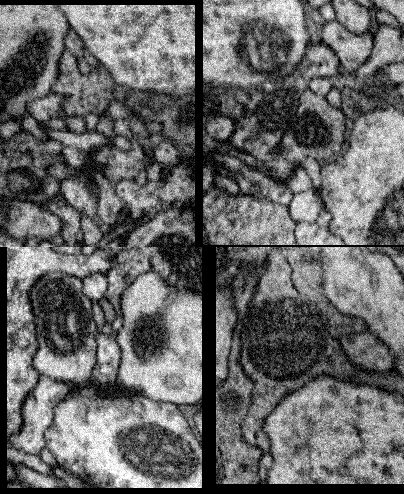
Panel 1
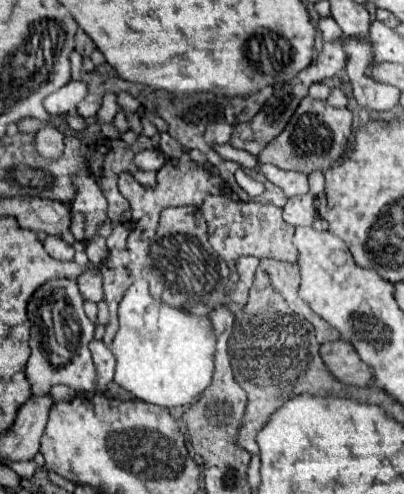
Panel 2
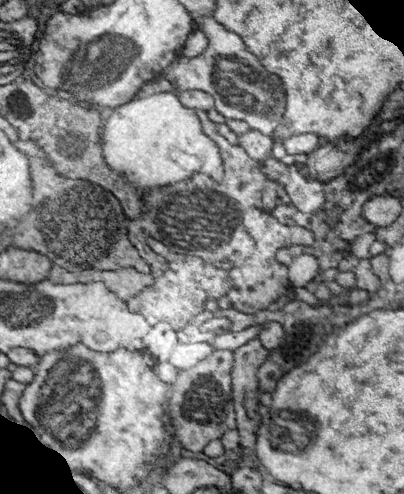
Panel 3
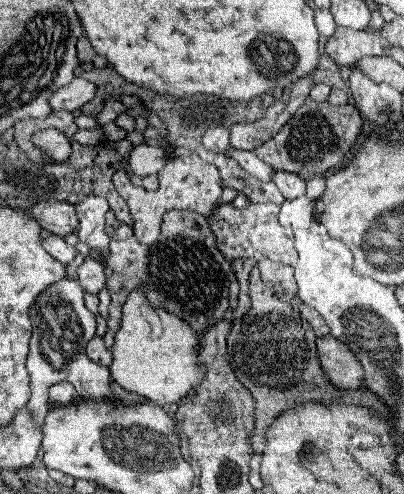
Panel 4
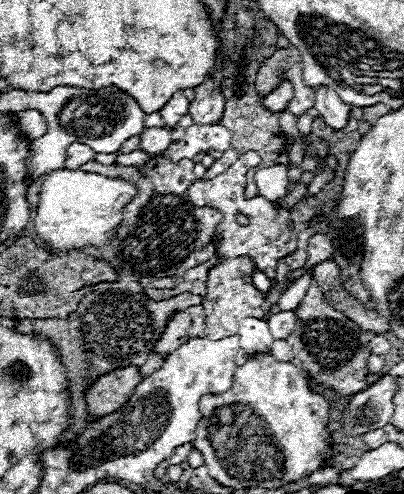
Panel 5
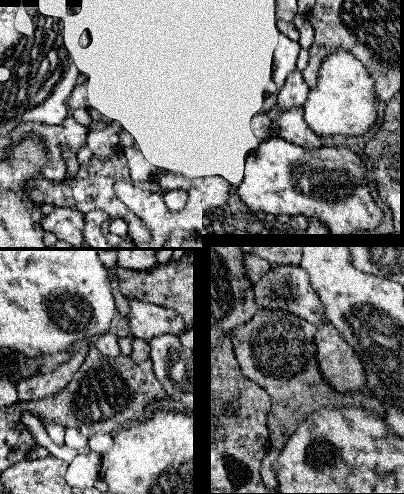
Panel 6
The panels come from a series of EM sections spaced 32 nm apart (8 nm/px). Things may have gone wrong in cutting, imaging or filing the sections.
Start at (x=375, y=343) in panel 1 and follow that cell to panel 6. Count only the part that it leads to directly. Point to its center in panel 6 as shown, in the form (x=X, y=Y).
(x=342, y=366)

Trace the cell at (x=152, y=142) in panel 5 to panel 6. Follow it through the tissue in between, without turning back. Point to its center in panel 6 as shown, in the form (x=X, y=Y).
(x=286, y=5)

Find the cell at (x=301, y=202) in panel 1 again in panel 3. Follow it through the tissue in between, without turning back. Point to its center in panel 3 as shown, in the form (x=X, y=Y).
(x=160, y=340)

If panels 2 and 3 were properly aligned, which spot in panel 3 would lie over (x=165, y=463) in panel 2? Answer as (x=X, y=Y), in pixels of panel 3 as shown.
(x=74, y=69)

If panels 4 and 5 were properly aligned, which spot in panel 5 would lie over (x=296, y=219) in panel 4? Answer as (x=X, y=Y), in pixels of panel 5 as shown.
(x=250, y=336)

